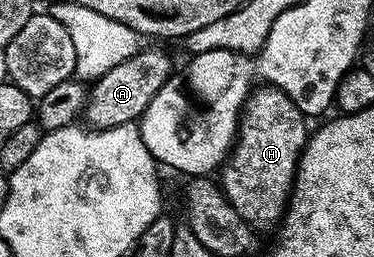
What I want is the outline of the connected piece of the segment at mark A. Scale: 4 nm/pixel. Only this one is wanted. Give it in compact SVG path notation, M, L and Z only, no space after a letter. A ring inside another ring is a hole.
M143 48L135 57L112 67L112 71L93 82L84 110L85 124L91 129L100 130L137 122L148 103L152 103L156 91L164 87L171 75L170 57L164 50Z

